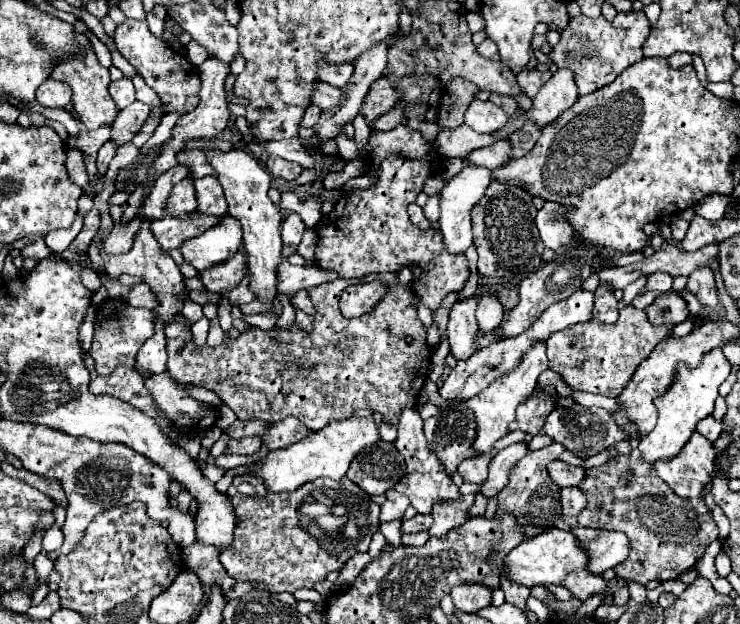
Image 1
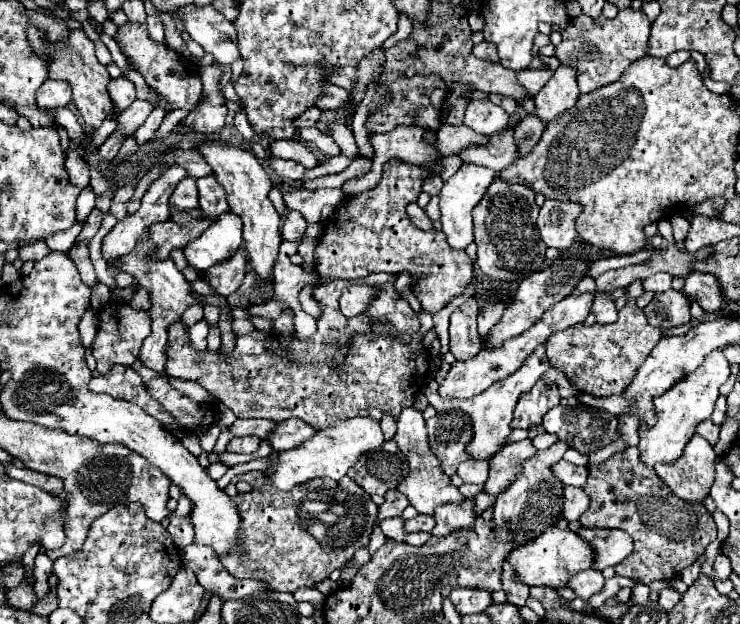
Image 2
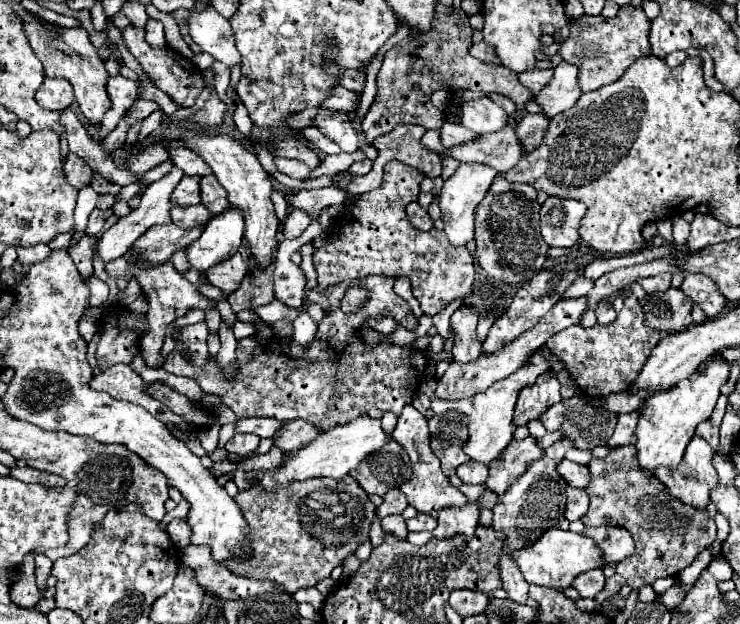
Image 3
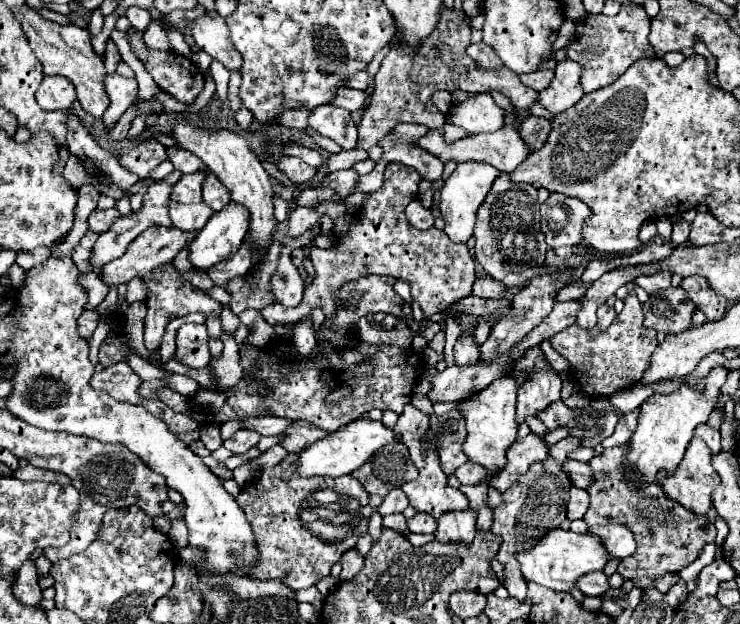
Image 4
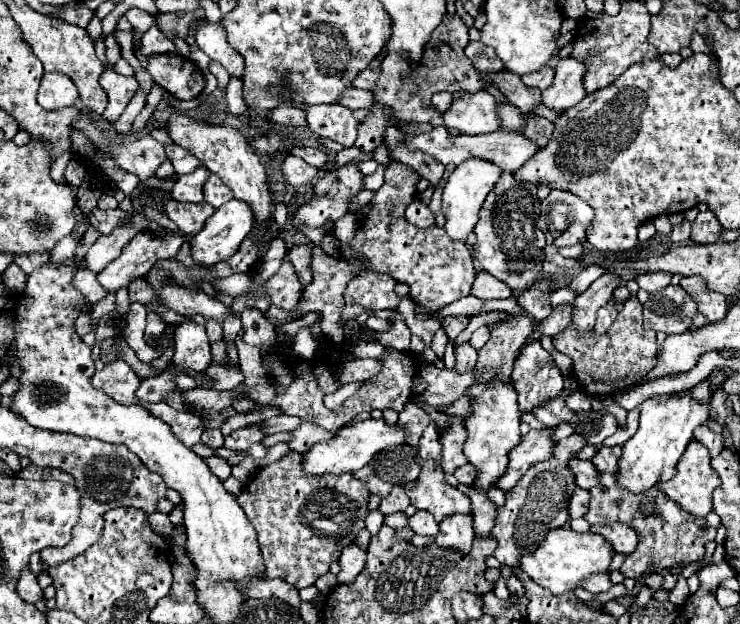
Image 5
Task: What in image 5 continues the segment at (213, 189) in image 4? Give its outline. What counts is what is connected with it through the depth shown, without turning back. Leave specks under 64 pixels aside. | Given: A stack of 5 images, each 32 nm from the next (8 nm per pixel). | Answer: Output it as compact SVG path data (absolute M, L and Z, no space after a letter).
M212 174L208 176L204 184L204 200L214 208L220 208L226 200L230 200L230 192L228 188L224 188L224 184L220 184L218 176L212 176Z

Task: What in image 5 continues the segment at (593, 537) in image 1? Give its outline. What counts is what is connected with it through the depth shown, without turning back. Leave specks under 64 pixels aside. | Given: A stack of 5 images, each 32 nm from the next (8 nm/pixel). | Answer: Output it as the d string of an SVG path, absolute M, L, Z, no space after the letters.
M596 524L590 528L590 532L604 536L604 540L612 546L612 550L616 554L632 554L636 550L636 532L632 532L632 528L628 528L628 524Z

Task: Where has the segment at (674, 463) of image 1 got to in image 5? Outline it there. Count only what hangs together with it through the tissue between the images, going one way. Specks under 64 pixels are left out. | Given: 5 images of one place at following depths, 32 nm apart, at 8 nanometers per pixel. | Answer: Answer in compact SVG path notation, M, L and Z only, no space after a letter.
M692 440L692 444L688 444L684 456L680 458L680 464L676 466L676 474L670 480L658 484L658 488L670 500L678 502L686 512L692 512L692 516L700 516L700 518L704 518L712 510L712 492L718 486L720 486L720 478L716 476L714 468L710 466L708 448L698 440Z

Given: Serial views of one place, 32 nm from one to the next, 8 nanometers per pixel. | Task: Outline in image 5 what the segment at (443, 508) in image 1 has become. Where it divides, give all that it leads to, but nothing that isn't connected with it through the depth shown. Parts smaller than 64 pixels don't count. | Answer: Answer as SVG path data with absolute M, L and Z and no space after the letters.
M452 514L442 518L440 532L436 534L436 544L444 548L460 548L462 552L468 552L476 536L472 522L474 522L472 514Z

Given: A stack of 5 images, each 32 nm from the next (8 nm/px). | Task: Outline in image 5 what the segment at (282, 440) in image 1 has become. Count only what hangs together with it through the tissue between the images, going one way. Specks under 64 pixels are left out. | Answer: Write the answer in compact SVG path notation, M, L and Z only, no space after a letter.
M302 422L298 428L292 430L292 440L288 442L288 448L304 454L304 452L308 452L308 448L312 448L312 444L316 444L320 440L328 440L328 436L332 436L332 432L328 432L324 428L316 428L316 424Z

